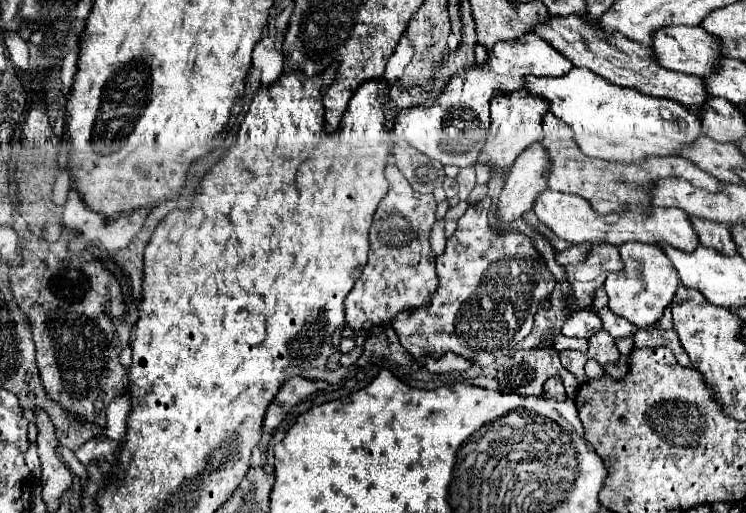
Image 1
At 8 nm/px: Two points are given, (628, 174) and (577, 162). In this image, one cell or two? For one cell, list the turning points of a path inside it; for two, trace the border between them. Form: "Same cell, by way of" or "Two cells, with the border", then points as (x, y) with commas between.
Same cell, by way of (603, 173)

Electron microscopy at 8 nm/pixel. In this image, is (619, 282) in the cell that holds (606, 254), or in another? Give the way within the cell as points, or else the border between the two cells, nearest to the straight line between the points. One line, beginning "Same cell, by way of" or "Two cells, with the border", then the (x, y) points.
Two cells, with the border (604, 286), (604, 282), (606, 281), (608, 274), (623, 272), (624, 263), (623, 261), (621, 261), (619, 248)

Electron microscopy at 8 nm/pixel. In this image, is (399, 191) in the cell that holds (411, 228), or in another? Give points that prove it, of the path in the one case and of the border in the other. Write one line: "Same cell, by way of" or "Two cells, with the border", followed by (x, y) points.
Same cell, by way of (406, 207)

